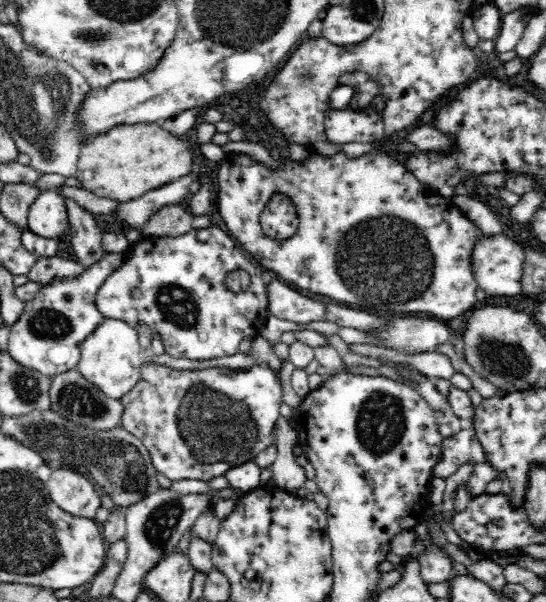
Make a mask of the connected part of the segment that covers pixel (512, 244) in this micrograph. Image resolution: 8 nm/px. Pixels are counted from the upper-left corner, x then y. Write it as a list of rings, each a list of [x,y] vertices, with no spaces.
[[[502,233],[494,237],[484,237],[480,243],[477,243],[477,246],[472,252],[473,276],[477,280],[478,287],[485,291],[487,297],[494,297],[495,295],[519,295],[519,293],[524,293],[524,288],[521,284],[524,264],[525,253],[523,247]]]

